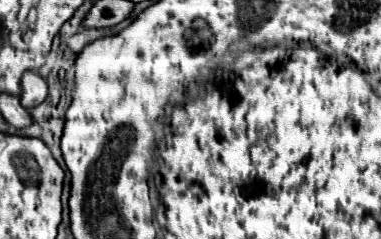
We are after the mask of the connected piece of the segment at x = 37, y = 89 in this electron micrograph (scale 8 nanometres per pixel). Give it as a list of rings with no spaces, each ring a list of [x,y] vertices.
[[[25,72],[23,74],[23,80],[21,80],[21,86],[23,86],[23,92],[21,92],[21,104],[31,110],[35,106],[39,106],[47,94],[49,94],[49,86],[47,82],[35,74],[35,72]]]

